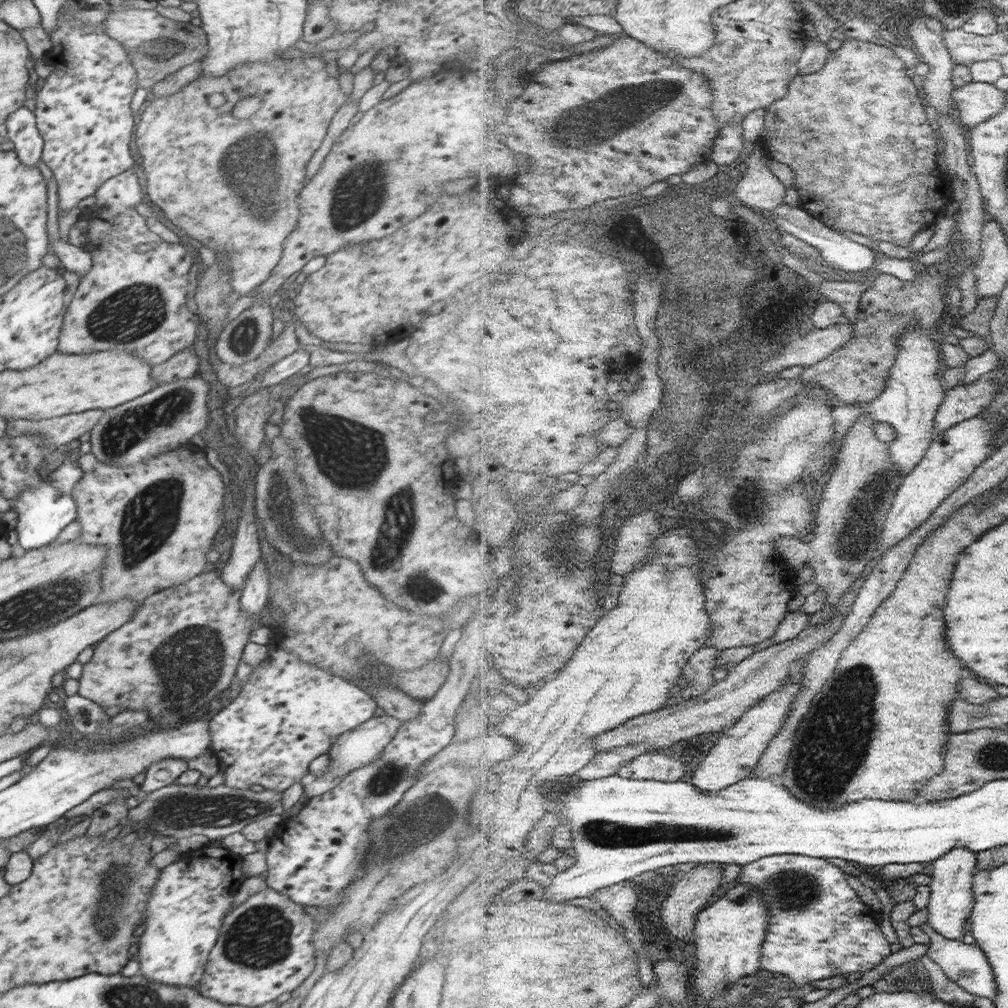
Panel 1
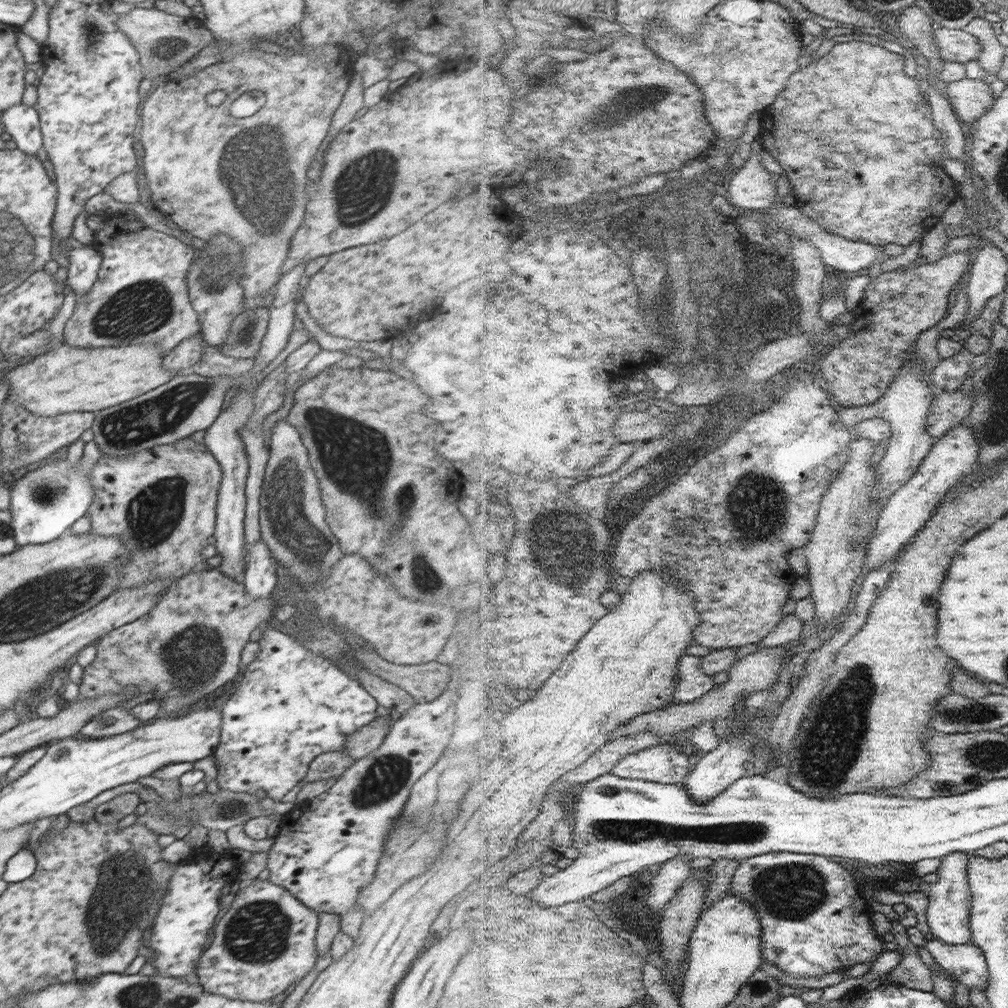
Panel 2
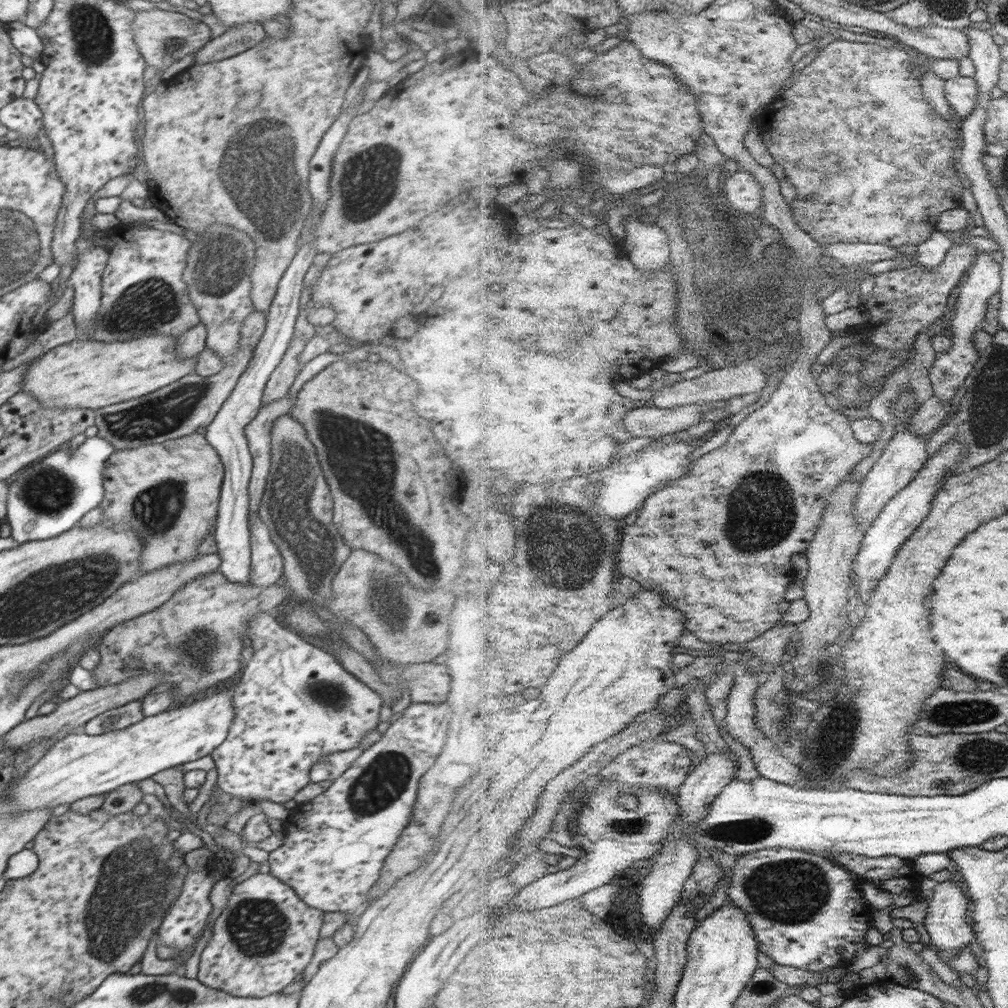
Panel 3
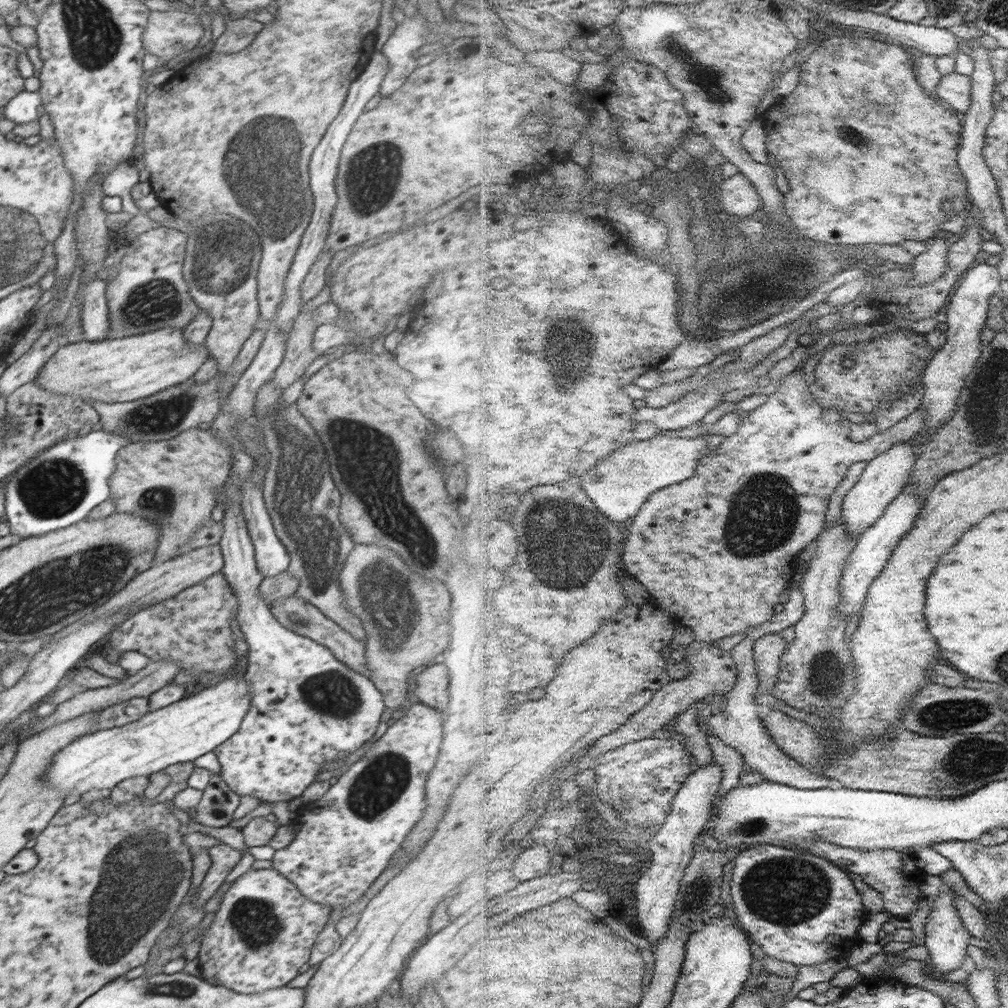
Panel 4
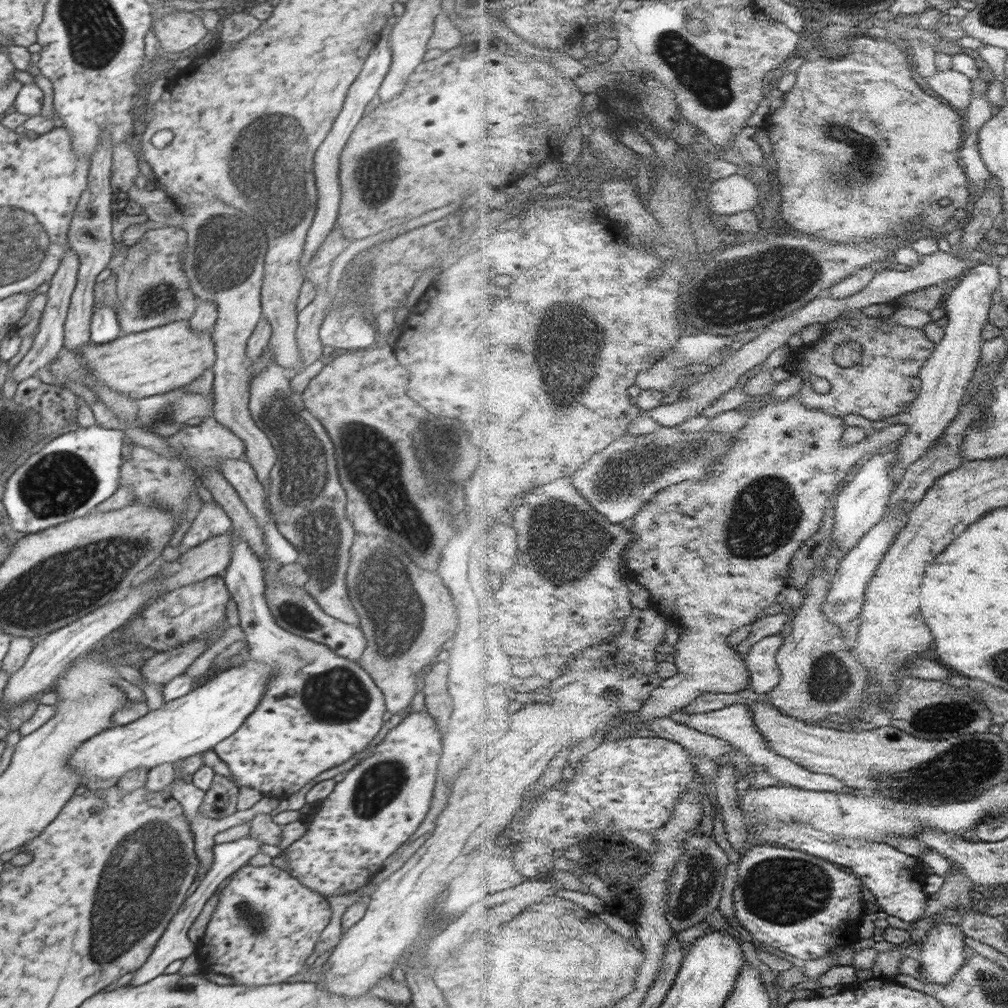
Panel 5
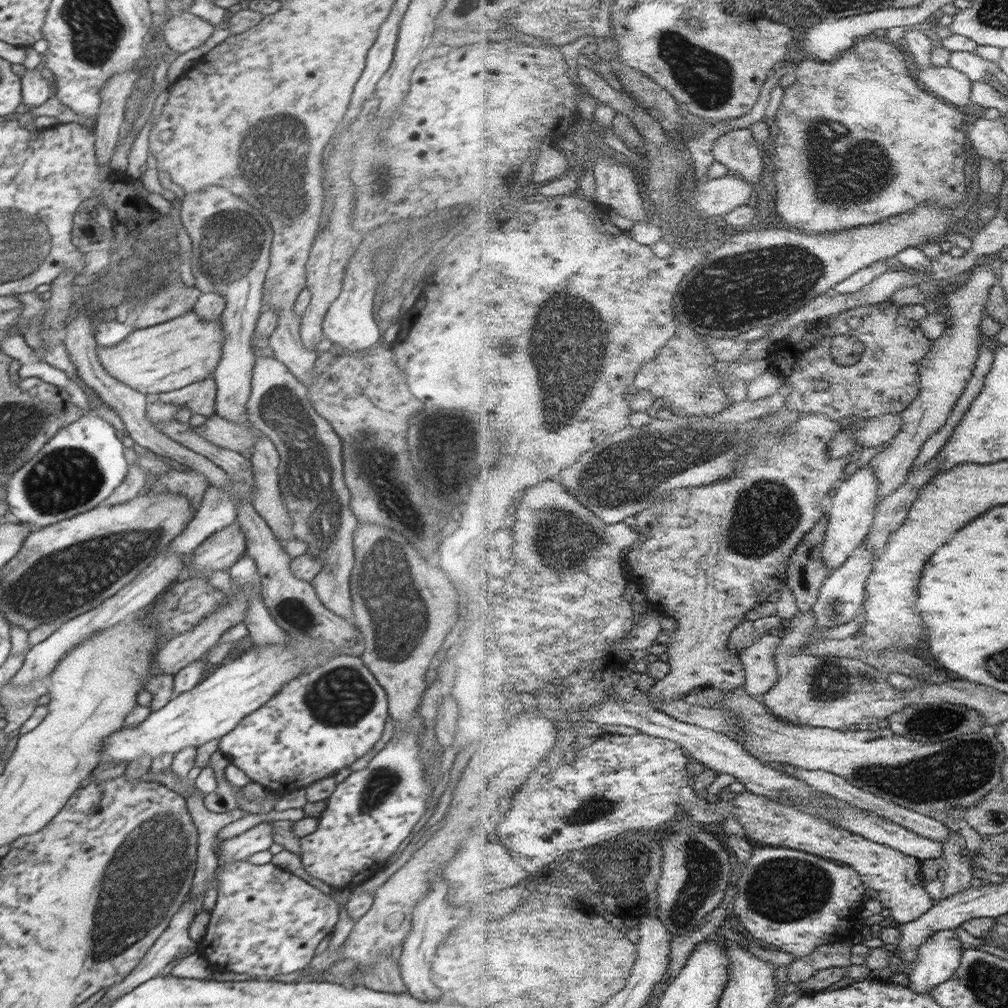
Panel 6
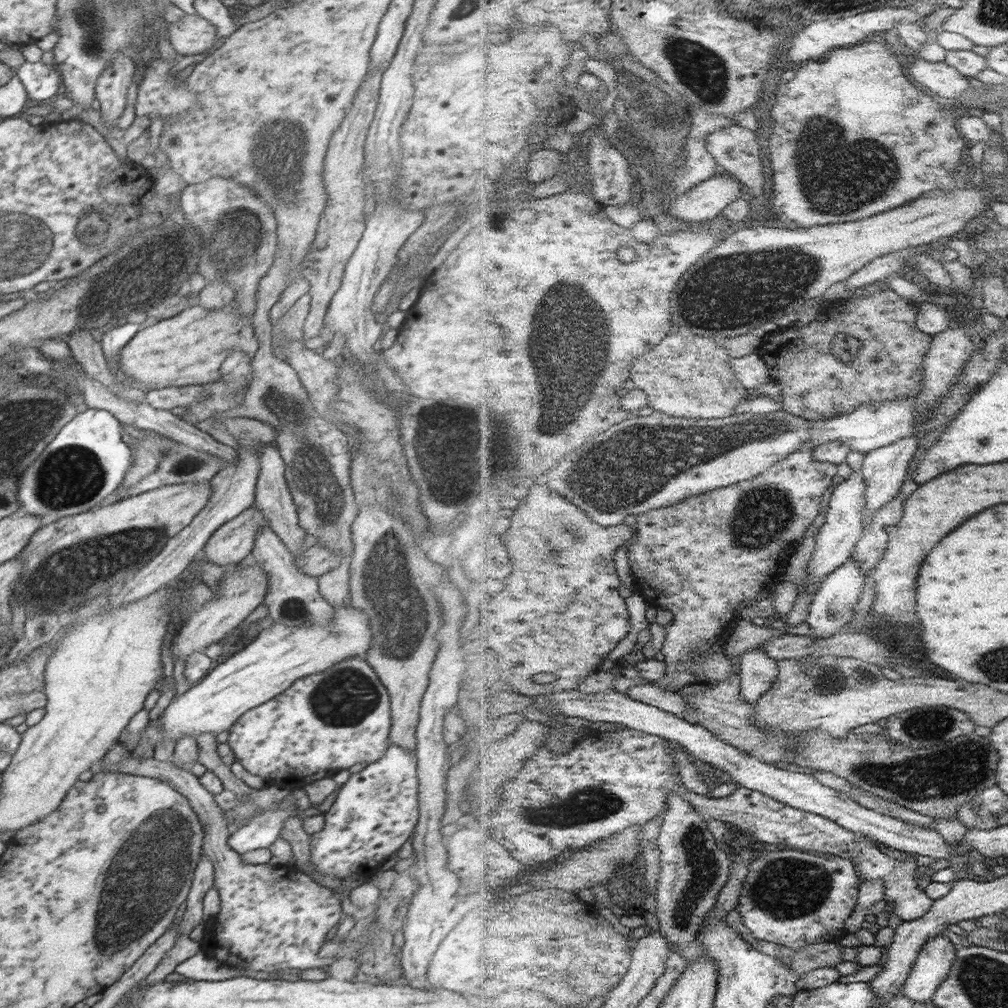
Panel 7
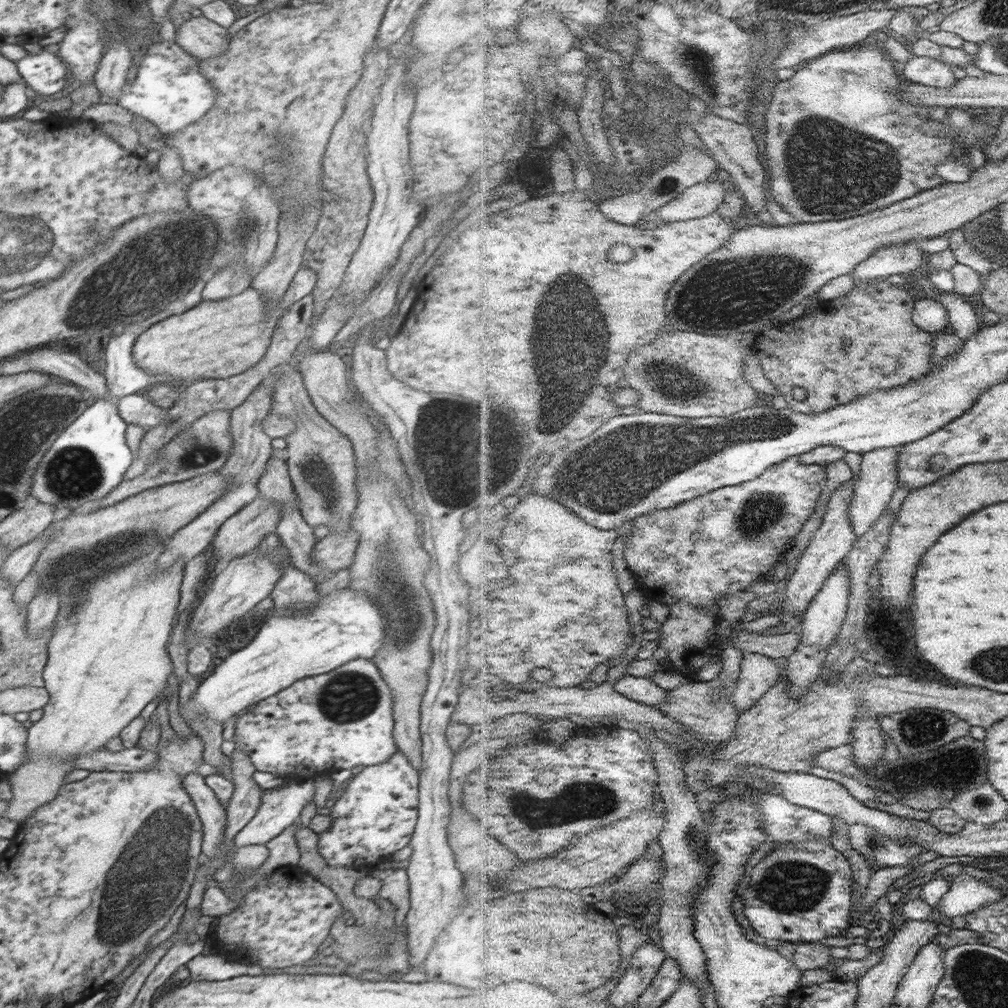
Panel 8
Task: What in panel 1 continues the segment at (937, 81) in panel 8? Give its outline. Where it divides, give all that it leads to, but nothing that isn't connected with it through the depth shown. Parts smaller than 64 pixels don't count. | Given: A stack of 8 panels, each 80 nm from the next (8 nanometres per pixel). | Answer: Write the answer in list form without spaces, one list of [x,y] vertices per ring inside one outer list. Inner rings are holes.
[[[972,82],[966,87],[954,88],[952,99],[957,121],[966,130],[983,124],[1005,107],[1004,94],[994,83],[986,82]]]

